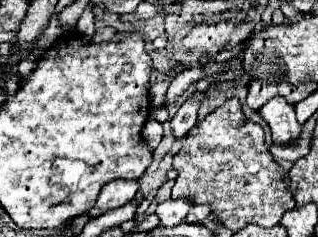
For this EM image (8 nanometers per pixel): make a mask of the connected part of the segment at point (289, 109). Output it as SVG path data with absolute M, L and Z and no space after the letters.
M275 96L257 112L269 124L275 144L287 144L301 136L301 124L295 118L295 110L283 96Z

